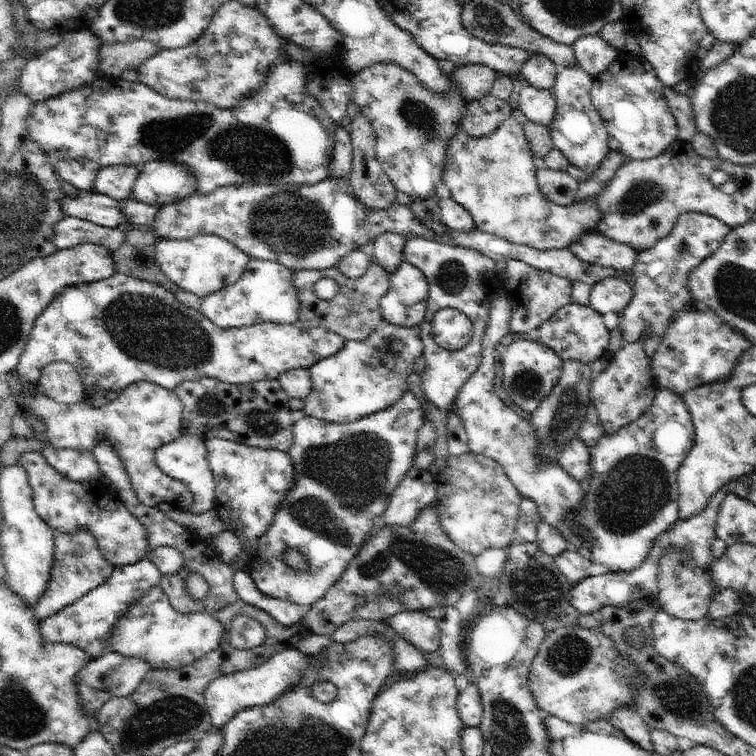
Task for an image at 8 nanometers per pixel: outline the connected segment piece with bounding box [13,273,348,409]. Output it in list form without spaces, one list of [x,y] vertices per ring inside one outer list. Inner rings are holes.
[[[114,273],[106,280],[64,287],[34,322],[24,352],[13,372],[22,382],[35,384],[40,371],[56,361],[68,362],[82,377],[85,401],[98,409],[110,404],[133,382],[146,381],[174,391],[180,382],[213,378],[233,385],[276,380],[292,369],[313,367],[318,360],[340,352],[345,343],[339,334],[325,328],[302,328],[295,324],[264,322],[242,328],[220,328],[199,310],[182,304],[176,296],[159,284],[133,276]]]

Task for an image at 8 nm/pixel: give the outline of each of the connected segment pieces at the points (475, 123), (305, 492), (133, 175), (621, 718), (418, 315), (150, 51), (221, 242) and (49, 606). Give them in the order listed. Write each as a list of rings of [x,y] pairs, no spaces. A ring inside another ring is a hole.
[[[486,95],[467,102],[461,128],[472,138],[486,138],[511,115],[512,110],[508,101]]]
[[[411,391],[406,392],[404,396],[400,397],[398,402],[394,403],[394,406],[386,408],[386,410],[381,410],[380,412],[375,412],[370,416],[358,420],[358,422],[353,423],[329,423],[314,416],[304,415],[302,418],[298,419],[293,426],[293,438],[294,444],[292,448],[288,450],[291,458],[294,462],[294,476],[296,476],[296,484],[294,488],[290,489],[290,492],[286,493],[286,498],[282,500],[276,516],[274,516],[274,522],[270,525],[270,528],[266,530],[266,534],[259,538],[255,543],[251,543],[256,548],[256,552],[252,554],[250,562],[245,561],[244,570],[248,571],[248,574],[252,577],[256,588],[265,594],[266,596],[271,596],[274,598],[284,599],[298,605],[308,604],[312,606],[315,602],[318,602],[328,592],[328,589],[334,582],[340,580],[343,572],[346,570],[349,562],[357,555],[357,552],[361,549],[362,542],[364,542],[364,536],[368,532],[372,532],[372,528],[376,526],[376,520],[382,515],[382,512],[386,510],[386,504],[390,502],[390,496],[394,490],[396,490],[398,484],[402,480],[402,477],[406,474],[406,471],[413,466],[413,458],[415,457],[416,452],[416,436],[418,430],[422,427],[424,420],[426,419],[426,412],[422,408],[420,400],[416,398],[414,393]],[[288,548],[296,548],[306,558],[308,568],[306,570],[294,570],[290,568],[286,562],[284,562],[284,552]]]
[[[144,165],[101,167],[94,180],[94,191],[124,202],[132,194],[135,180],[143,168]]]
[[[620,706],[616,708],[608,718],[610,724],[622,732],[638,744],[640,748],[648,750],[648,752],[655,752],[654,744],[651,739],[651,728],[638,716],[638,713],[629,706]]]
[[[408,260],[390,275],[390,288],[380,301],[384,320],[394,326],[414,328],[423,322],[429,284],[426,275]]]
[[[146,39],[134,40],[132,42],[111,42],[106,41],[98,54],[100,54],[100,70],[102,74],[120,77],[124,70],[135,70],[146,62],[148,58],[156,56],[161,48],[152,41]]]
[[[213,234],[198,235],[189,239],[157,240],[154,252],[160,270],[181,290],[194,293],[200,298],[236,284],[242,278],[251,259],[228,240]]]
[[[80,528],[74,534],[57,533],[55,536],[54,564],[50,572],[50,580],[46,584],[46,590],[42,592],[38,604],[34,607],[36,620],[44,620],[62,608],[74,604],[79,598],[94,590],[97,586],[104,584],[113,573],[114,566],[102,556],[98,542],[90,530]]]

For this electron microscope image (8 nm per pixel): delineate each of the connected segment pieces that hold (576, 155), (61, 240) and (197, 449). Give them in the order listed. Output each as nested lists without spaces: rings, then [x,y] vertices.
[[[576,64],[571,67],[563,67],[556,77],[554,86],[550,89],[557,104],[556,116],[550,126],[554,147],[566,155],[571,165],[584,170],[588,175],[598,170],[606,158],[606,154],[614,146],[606,123],[590,100],[592,84],[594,84],[594,79]]]
[[[65,216],[54,226],[54,244],[57,250],[71,249],[84,243],[105,246],[111,253],[124,242],[125,232]]]
[[[183,434],[180,438],[162,446],[155,452],[155,462],[158,468],[190,488],[190,492],[194,496],[194,502],[189,510],[192,514],[204,514],[204,512],[212,510],[216,501],[216,483],[214,474],[209,467],[207,454],[205,441],[191,434]]]

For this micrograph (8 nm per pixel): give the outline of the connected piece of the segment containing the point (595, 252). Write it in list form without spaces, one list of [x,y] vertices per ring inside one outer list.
[[[586,232],[578,238],[578,242],[568,246],[568,250],[578,256],[578,260],[602,268],[612,268],[625,275],[631,274],[637,261],[638,250],[628,244],[610,240],[602,236],[602,232]]]

